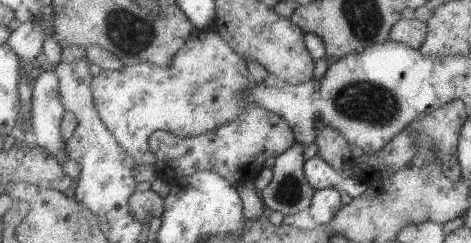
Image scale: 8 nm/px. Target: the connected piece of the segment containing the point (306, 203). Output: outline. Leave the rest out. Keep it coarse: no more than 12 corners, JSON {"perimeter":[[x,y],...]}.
{"perimeter":[[307,147],[276,158],[259,193],[266,210],[289,216],[311,206]]}

